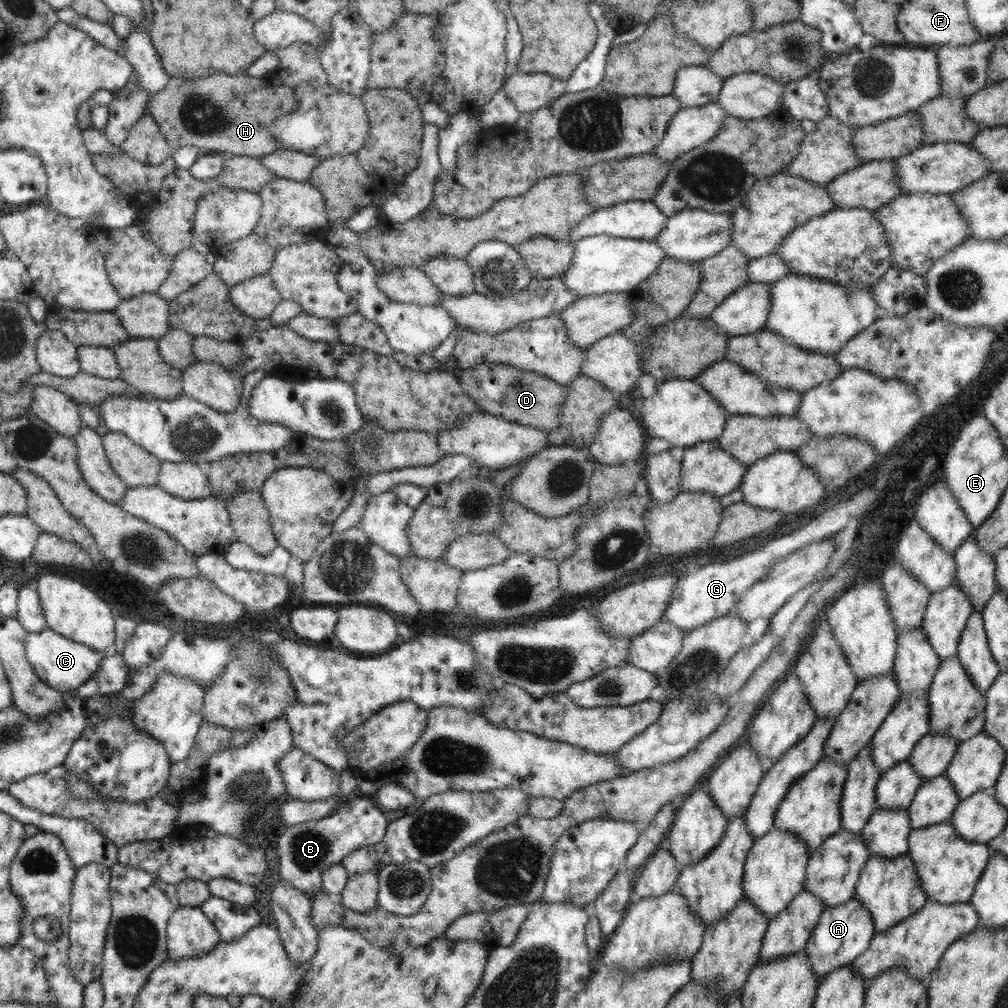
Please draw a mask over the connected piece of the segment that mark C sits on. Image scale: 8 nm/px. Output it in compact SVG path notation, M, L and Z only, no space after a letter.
M50 629L27 633L25 649L26 659L36 676L42 679L44 684L58 690L64 696L71 695L84 685L84 682L87 682L103 667L105 658L108 656L108 653L94 651L93 648L60 636Z

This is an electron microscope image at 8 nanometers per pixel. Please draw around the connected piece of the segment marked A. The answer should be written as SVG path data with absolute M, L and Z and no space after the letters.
M852 898L844 904L826 907L804 949L806 956L810 959L812 972L821 980L838 967L850 965L870 946L875 934L871 912L868 912L859 900Z

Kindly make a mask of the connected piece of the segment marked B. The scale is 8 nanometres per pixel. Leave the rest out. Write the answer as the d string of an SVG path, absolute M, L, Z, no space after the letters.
M352 796L344 801L338 809L335 809L324 818L307 820L306 822L286 827L286 830L280 834L279 842L276 842L280 859L278 874L280 874L280 878L285 884L287 882L290 886L301 890L309 896L321 892L323 888L321 879L323 869L328 868L330 865L341 863L347 854L352 854L352 851L357 848L380 842L387 831L388 823L384 816L384 810L374 800Z

